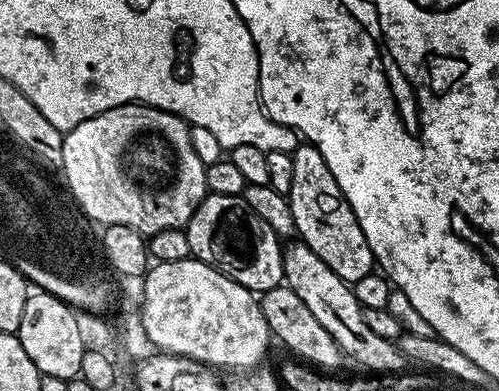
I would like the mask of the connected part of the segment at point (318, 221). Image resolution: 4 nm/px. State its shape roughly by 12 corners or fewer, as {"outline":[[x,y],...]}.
{"outline":[[324,170],[288,196],[300,242],[352,285],[375,267],[367,237]]}

